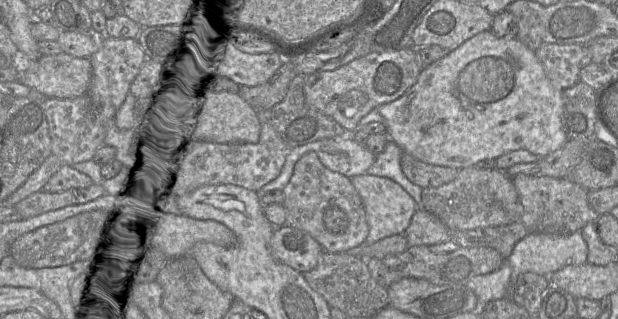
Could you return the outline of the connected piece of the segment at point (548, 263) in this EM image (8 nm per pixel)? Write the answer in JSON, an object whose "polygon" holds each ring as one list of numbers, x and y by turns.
{"polygon":[[576,231,571,234,558,235,549,234,544,232,528,232,528,234,519,240,510,256,506,259,507,263,511,267,511,279,510,279,510,292,511,286,515,284,518,275,524,272,534,272,543,276,550,276,552,273,562,269,568,265,580,265,587,262,588,247,581,234,581,231]]}

